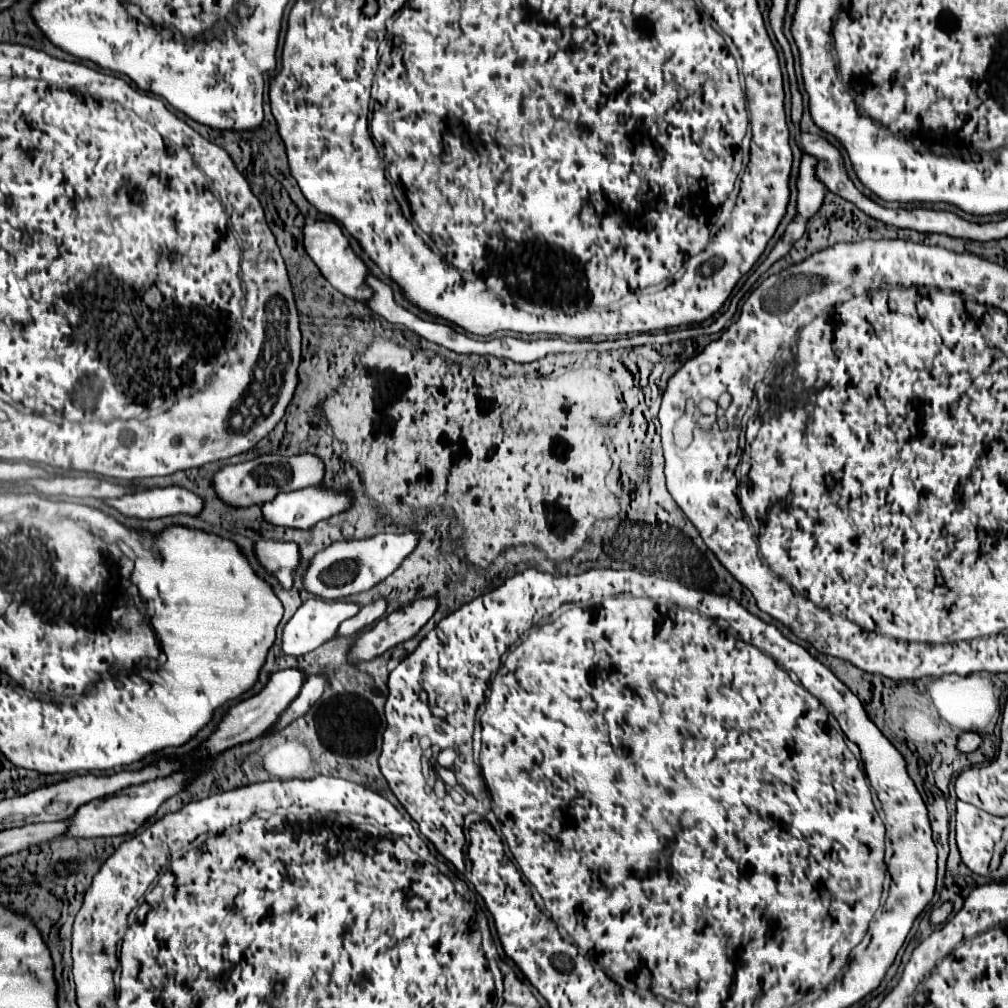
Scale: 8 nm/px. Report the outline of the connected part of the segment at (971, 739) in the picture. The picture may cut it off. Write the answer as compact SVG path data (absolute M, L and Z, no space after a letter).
M965 732L965 734L959 736L959 744L957 746L959 746L961 752L973 752L973 750L977 750L981 746L981 742L983 742L983 738L979 734Z

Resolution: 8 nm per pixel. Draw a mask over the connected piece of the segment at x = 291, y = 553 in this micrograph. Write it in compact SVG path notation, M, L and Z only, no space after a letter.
M259 540L255 546L255 554L261 564L277 576L285 590L293 586L293 574L299 568L301 554L295 542L275 542L275 540Z

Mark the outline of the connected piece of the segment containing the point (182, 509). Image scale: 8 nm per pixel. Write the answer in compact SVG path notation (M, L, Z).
M181 486L139 490L123 498L107 500L107 504L125 516L135 516L141 520L175 514L199 514L203 510L203 498Z

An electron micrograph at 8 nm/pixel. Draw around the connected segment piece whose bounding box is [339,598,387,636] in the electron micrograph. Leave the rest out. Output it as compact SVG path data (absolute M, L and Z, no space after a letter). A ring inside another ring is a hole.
M383 598L377 600L377 602L371 602L371 604L367 604L367 606L363 606L353 618L345 620L345 622L339 626L339 634L341 634L341 636L355 634L357 630L361 630L361 628L377 622L377 620L385 614L385 610L387 610L387 600L383 600Z

